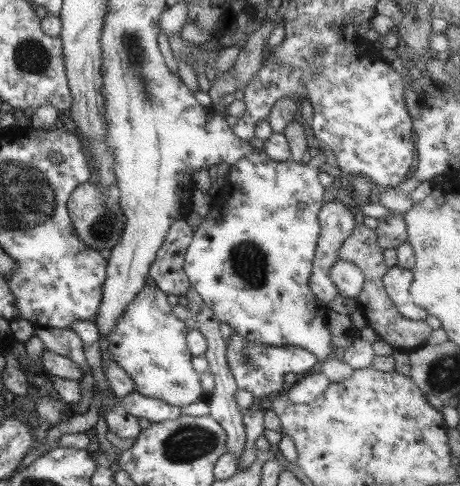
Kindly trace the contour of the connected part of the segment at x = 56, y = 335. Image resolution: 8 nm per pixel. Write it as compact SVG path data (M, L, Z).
M68 328L65 329L35 329L33 333L43 342L44 350L67 356L75 365L80 367L83 375L89 375L89 365L85 362L81 340Z

